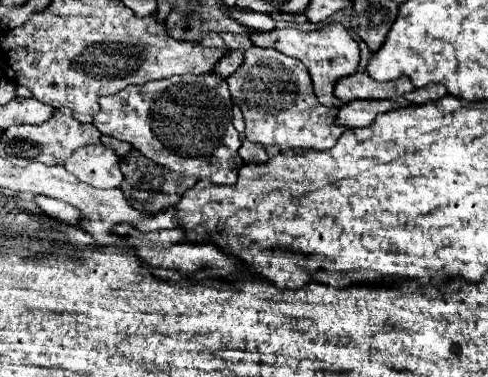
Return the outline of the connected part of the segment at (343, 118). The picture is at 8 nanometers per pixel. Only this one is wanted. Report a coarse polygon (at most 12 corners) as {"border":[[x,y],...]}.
{"border":[[349,101],[339,107],[337,125],[367,127],[399,101]]}

